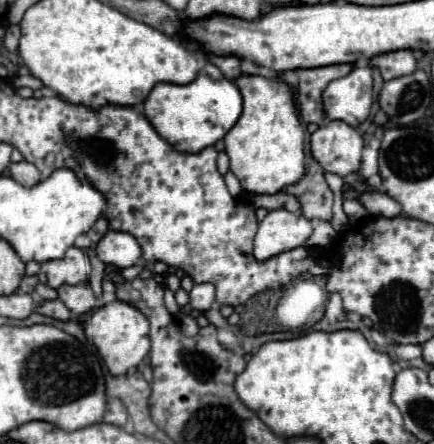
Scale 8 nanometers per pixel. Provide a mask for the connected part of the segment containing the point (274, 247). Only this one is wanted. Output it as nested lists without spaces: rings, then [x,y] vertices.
[[[285,209],[269,211],[259,223],[259,231],[253,243],[253,257],[263,263],[279,253],[301,247],[311,237],[311,221],[303,215],[289,213]]]

